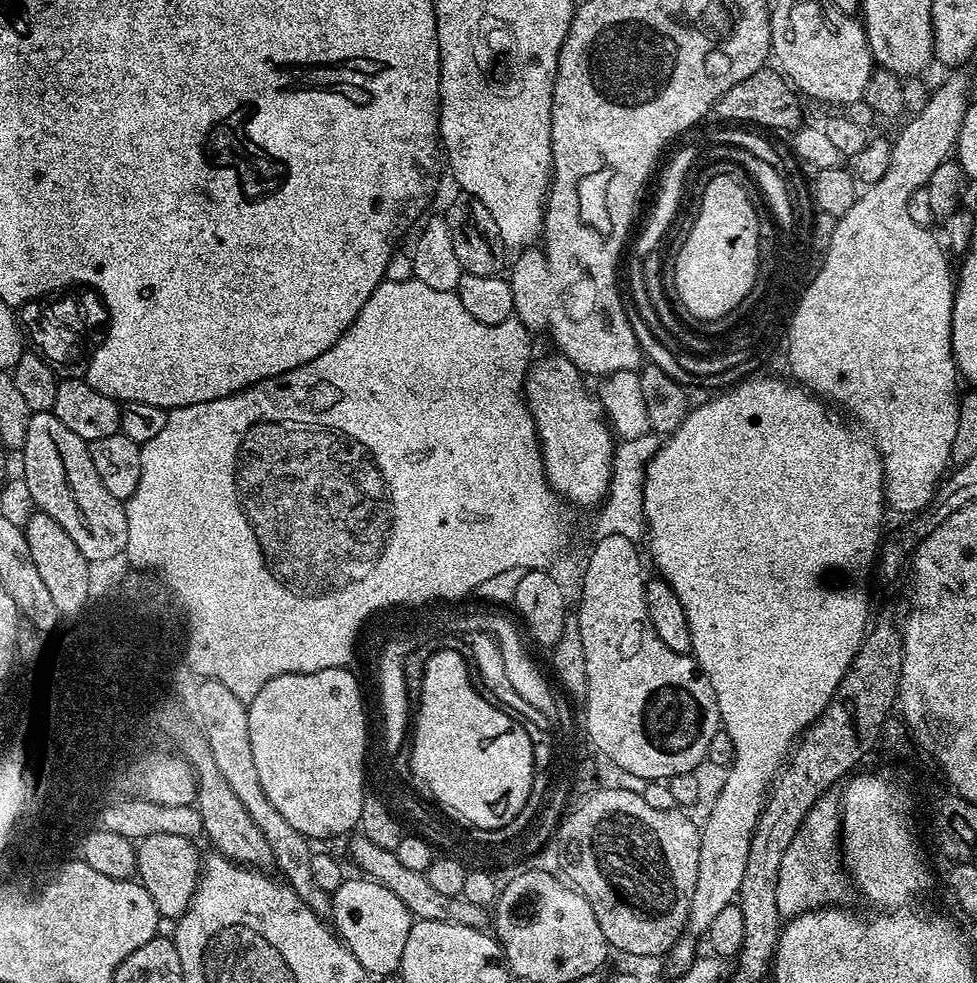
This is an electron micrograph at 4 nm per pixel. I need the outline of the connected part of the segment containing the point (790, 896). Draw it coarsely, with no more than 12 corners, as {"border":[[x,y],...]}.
{"border":[[824,794],[778,866],[778,910],[836,906],[850,888],[842,804]]}

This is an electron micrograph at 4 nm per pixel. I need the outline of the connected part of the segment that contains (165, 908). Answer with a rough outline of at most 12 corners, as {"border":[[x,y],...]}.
{"border":[[150,834],[136,876],[161,917],[179,918],[202,867],[191,839]]}

